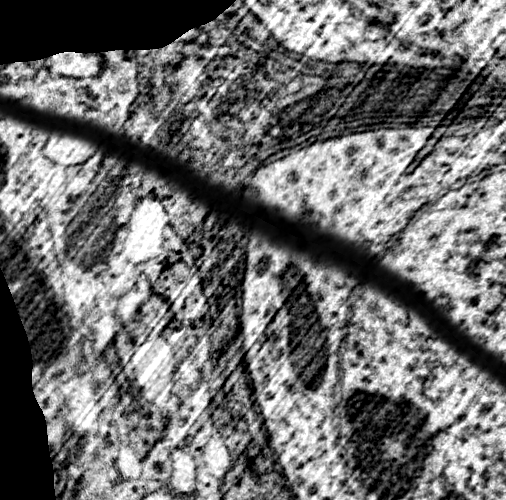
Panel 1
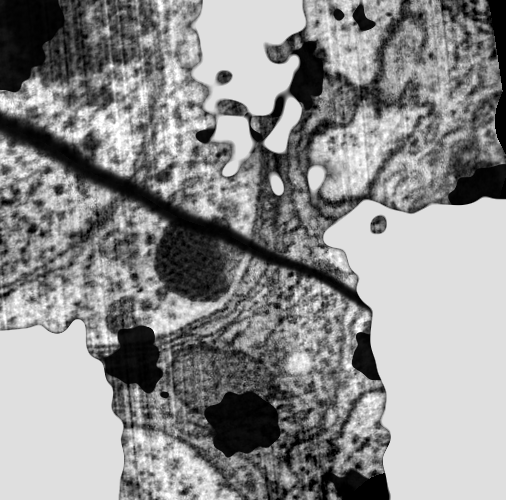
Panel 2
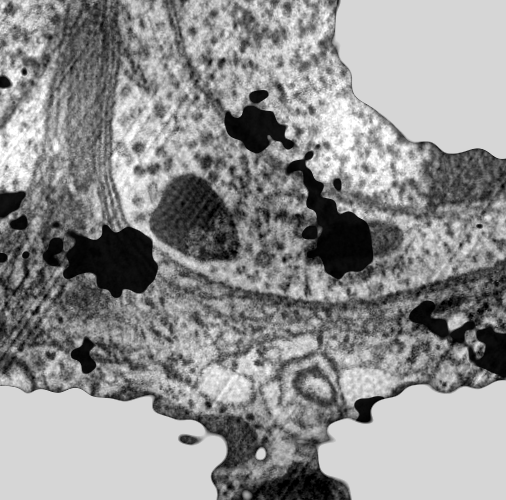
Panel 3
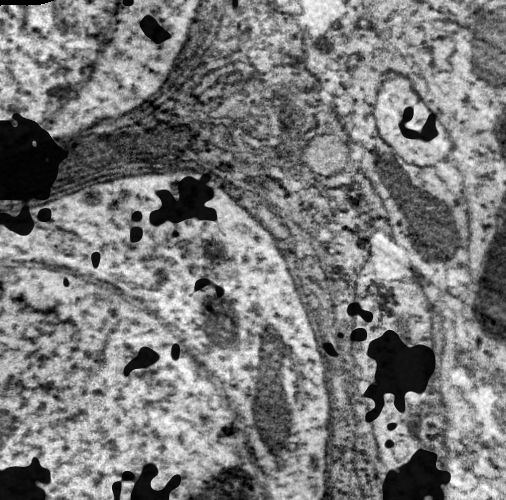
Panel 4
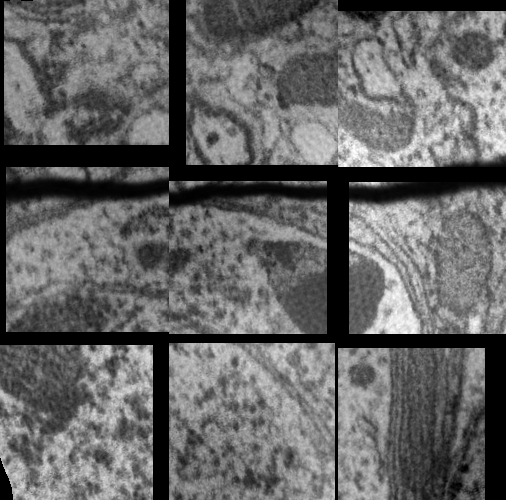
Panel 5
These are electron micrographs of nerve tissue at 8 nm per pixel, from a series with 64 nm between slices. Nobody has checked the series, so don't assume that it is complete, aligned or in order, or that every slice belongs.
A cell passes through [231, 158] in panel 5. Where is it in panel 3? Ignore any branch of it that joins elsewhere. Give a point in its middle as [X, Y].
[317, 387]

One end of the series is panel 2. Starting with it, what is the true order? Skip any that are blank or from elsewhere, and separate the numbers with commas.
2, 5, 3, 1, 4

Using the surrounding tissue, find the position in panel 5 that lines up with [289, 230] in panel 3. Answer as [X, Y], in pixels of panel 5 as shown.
[220, 277]

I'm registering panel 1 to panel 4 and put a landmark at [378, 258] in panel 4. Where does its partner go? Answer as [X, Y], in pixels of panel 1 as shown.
[155, 235]

